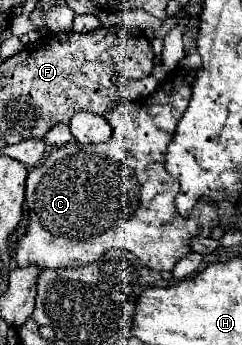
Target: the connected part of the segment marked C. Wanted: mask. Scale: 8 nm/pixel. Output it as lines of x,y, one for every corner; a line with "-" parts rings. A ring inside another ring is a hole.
174,70
160,82
154,94
136,102
120,102
110,112
112,138
104,144
66,144
54,148
50,156
36,168
30,170
26,180
26,202
30,206
28,212
28,228
16,248
18,266
40,266
40,268
70,268
84,266
96,262
108,248
124,248
130,250
136,258
142,260
144,266
156,272
170,272
180,258
190,252
190,242
194,236
208,238
212,230
220,224
218,210
210,202
198,202
190,216
180,216
176,212
174,198
178,196
180,186
176,178
168,176
166,164
166,148
174,138
176,126
188,106
192,96
194,70

